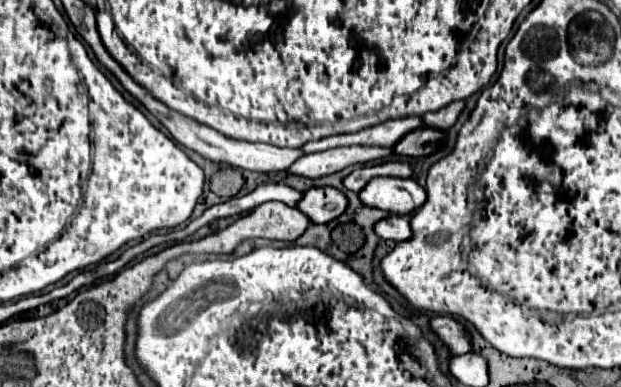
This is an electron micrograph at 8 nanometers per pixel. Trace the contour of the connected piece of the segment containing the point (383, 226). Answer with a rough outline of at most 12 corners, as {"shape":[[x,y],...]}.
{"shape":[[391,216],[375,224],[383,240],[411,240],[409,216]]}

